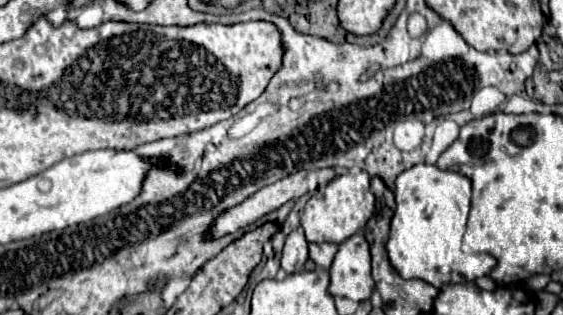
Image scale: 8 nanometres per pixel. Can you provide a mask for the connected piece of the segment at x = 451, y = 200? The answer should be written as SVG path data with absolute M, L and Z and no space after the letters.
M429 163L413 165L395 179L395 201L397 201L397 209L391 219L391 233L385 247L391 265L403 279L421 279L439 289L443 285L475 281L483 275L489 275L495 269L497 259L493 255L489 253L467 255L461 251L461 237L465 231L467 211L471 203L471 181L465 175L461 175L459 171L439 169L437 165L429 165Z

